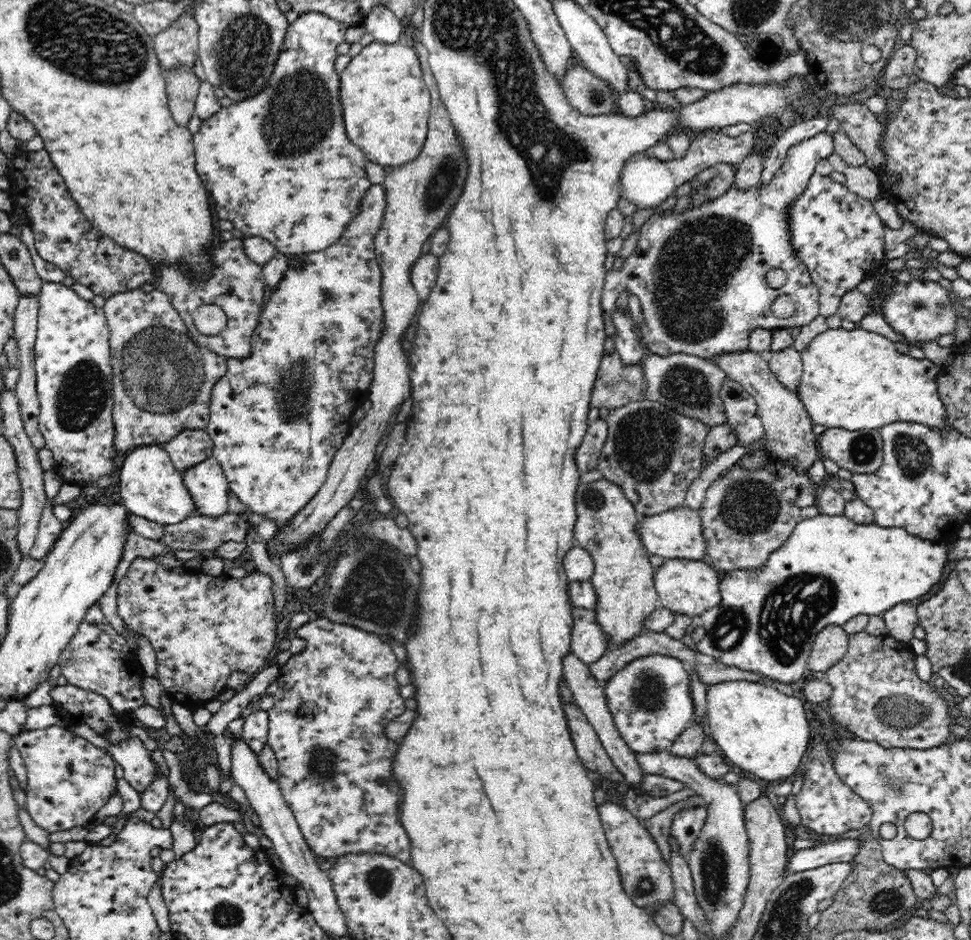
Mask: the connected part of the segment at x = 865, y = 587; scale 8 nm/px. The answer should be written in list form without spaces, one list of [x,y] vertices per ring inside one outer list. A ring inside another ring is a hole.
[[[819,514],[802,518],[794,526],[788,541],[760,568],[742,568],[720,576],[720,602],[698,616],[706,634],[697,642],[702,654],[717,658],[728,666],[751,670],[778,683],[791,684],[804,676],[815,636],[826,626],[843,624],[858,614],[874,616],[900,603],[922,598],[942,580],[947,548],[921,540],[902,527],[862,525],[842,516]]]

